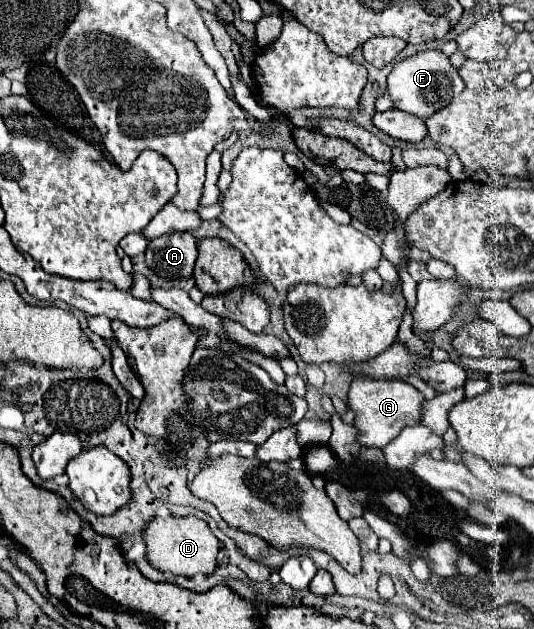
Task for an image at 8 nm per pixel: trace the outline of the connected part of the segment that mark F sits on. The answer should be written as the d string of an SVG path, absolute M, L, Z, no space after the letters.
M439 50L419 52L413 58L407 58L399 64L395 64L391 74L387 76L387 92L389 92L393 106L397 110L415 114L423 120L427 120L431 114L441 110L443 106L447 106L451 102L451 98L457 96L463 88L465 88L465 84L459 78L457 70L451 66L449 58L443 56L443 52L439 52Z

